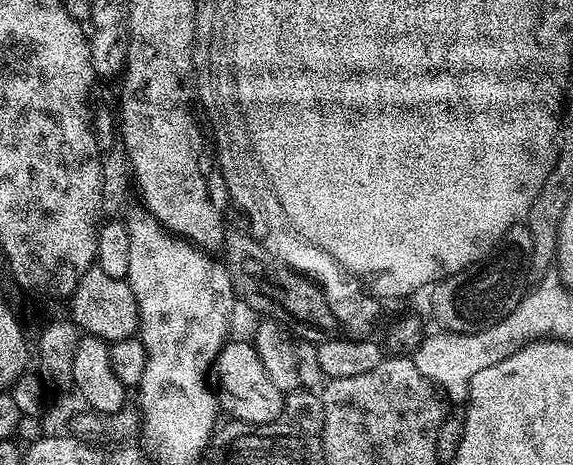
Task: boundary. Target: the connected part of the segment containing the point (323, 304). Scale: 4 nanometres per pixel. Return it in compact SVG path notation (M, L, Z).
M234 214L227 223L227 266L233 282L233 289L238 300L241 299L249 307L254 307L265 317L278 321L290 321L292 326L318 327L325 333L338 330L339 324L324 291L307 275L289 266L273 254L268 246L265 247L249 232L249 223L243 216Z

